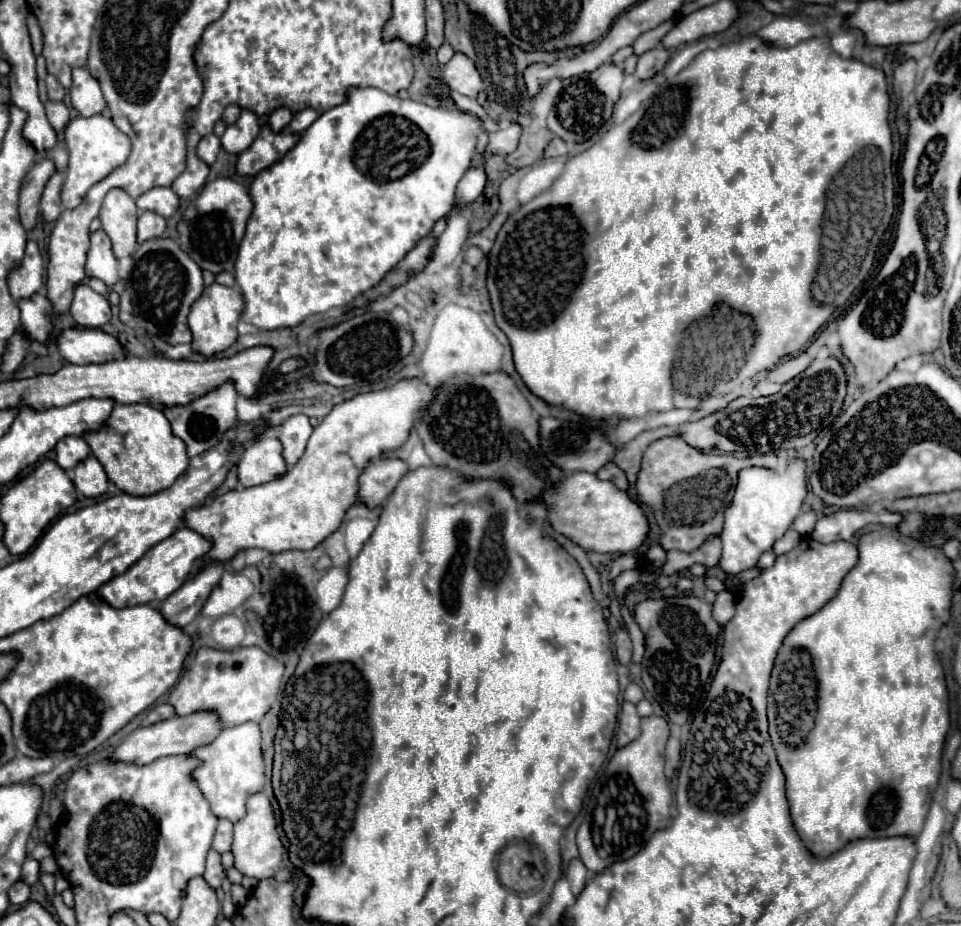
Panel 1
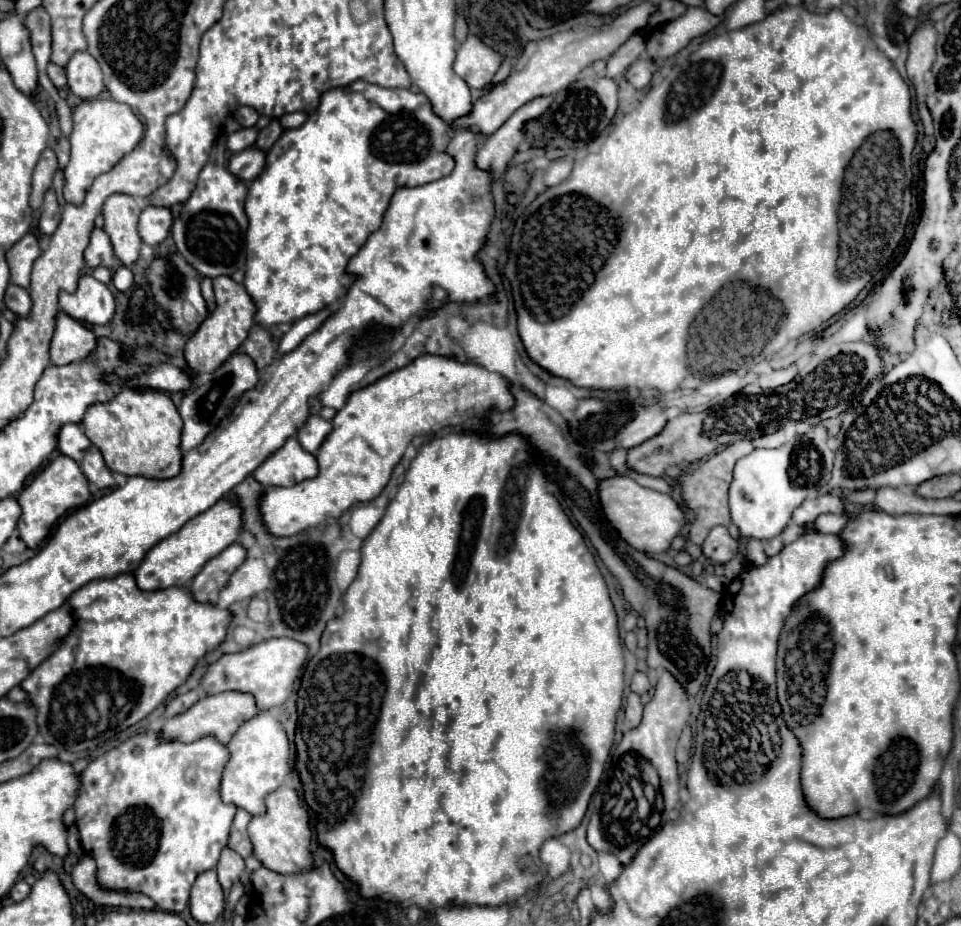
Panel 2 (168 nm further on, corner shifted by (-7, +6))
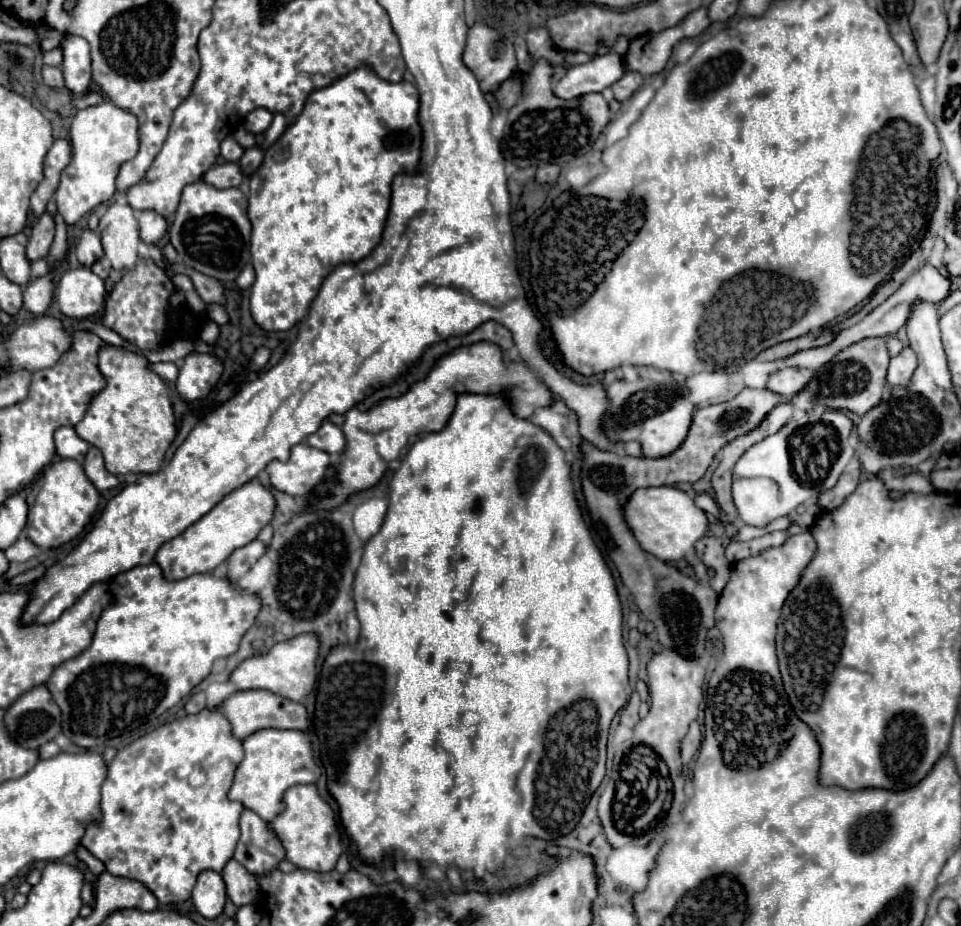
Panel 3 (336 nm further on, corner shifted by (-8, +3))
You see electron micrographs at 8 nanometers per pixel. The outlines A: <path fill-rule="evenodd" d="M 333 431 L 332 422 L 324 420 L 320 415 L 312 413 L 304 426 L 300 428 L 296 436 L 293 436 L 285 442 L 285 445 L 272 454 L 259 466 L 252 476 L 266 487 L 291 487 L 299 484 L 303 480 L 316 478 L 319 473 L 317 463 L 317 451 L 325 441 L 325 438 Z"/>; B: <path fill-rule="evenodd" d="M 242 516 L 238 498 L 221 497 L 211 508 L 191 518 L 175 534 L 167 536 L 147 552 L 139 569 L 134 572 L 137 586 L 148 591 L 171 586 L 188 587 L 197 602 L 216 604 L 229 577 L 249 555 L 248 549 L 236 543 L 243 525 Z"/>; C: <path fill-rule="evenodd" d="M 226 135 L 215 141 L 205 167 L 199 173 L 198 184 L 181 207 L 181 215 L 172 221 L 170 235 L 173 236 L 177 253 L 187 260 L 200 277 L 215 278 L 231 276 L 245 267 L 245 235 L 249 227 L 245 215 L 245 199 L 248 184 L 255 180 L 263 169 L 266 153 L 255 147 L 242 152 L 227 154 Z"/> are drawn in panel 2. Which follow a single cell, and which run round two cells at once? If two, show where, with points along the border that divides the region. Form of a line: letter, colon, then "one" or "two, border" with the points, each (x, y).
A: two, border (296, 436), (300, 445), (315, 455)
B: two, border (235, 543), (230, 543), (213, 557), (191, 579), (188, 586)
C: two, border (228, 156), (226, 158), (227, 168), (240, 181), (247, 184)

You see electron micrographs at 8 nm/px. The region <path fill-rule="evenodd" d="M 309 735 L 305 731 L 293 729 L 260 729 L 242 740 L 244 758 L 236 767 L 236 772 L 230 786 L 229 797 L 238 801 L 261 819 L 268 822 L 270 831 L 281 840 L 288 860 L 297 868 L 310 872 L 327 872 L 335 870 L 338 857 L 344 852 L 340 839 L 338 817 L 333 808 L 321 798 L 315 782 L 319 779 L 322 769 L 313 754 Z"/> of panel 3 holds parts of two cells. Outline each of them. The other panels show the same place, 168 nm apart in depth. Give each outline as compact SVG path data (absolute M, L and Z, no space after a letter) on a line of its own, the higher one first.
M260 729L242 740L244 758L236 767L229 797L238 801L265 822L270 822L282 809L283 794L293 785L315 784L322 769L313 754L309 735L293 729Z
M315 784L293 785L283 794L284 809L268 822L270 831L281 840L285 852L285 860L288 860L297 868L310 872L327 872L335 870L338 857L344 852L340 839L338 817L333 808L321 798Z

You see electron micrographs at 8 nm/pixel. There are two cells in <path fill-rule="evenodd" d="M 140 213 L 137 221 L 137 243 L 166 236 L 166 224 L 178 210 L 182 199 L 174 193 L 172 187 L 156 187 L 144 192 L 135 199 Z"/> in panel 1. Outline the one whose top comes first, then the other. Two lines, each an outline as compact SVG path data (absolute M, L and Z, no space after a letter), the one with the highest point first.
M172 187L152 188L135 199L135 202L140 212L155 212L169 221L170 216L174 216L174 212L178 210L178 204L183 204L182 199L174 193Z
M140 212L137 221L137 243L166 236L166 224L169 224L169 220L164 219L161 214Z

